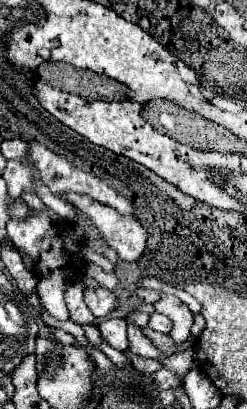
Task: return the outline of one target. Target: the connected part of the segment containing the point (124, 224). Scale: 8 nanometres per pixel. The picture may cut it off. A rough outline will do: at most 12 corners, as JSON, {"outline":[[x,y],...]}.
{"outline":[[66,195],[122,261],[138,261],[146,229],[88,195]]}

